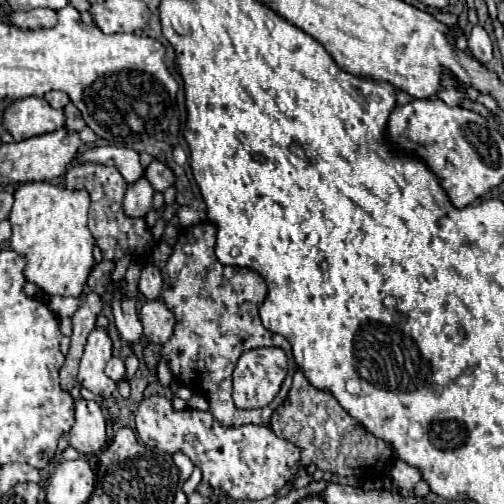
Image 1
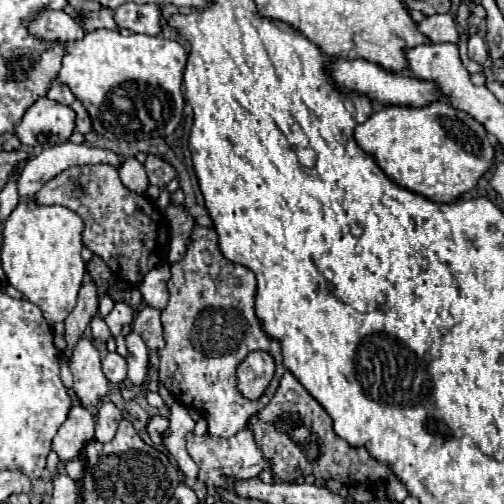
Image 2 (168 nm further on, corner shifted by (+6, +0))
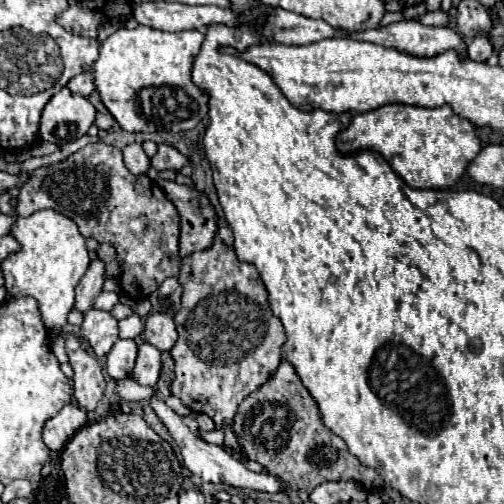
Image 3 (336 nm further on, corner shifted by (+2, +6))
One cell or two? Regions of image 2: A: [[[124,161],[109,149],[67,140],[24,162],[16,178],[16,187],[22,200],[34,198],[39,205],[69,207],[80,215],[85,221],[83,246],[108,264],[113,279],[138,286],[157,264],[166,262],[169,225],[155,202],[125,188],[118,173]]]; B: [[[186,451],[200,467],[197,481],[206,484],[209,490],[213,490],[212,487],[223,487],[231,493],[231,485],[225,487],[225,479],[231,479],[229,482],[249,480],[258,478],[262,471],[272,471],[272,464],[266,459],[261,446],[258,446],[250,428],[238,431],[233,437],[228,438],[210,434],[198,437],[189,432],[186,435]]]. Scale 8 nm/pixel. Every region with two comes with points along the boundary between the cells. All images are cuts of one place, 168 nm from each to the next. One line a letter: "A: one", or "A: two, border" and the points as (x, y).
A: two, border (117, 168), (111, 164), (104, 163), (69, 166), (53, 176), (34, 197)
B: one

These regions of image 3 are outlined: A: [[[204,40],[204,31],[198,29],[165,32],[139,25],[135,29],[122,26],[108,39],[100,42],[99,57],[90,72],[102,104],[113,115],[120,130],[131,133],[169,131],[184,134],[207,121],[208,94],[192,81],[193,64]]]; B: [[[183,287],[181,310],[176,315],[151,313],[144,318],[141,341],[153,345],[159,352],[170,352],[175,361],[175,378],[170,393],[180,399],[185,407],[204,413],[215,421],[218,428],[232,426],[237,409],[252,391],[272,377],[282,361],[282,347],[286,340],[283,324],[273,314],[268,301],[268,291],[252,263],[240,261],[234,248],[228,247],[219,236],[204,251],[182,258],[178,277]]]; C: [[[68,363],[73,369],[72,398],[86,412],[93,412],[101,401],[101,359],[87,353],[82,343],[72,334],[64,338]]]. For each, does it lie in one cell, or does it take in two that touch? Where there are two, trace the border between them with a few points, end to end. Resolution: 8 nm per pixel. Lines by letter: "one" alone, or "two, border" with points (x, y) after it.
A: one
B: two, border (174, 316), (173, 322), (177, 331), (177, 338), (170, 351)
C: one

